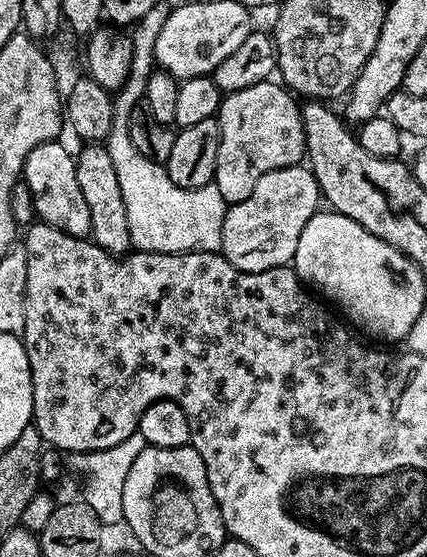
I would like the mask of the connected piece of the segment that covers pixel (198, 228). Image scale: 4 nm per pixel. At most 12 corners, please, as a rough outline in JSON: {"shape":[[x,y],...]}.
{"shape":[[119,91],[106,139],[137,251],[219,251],[216,185],[178,188],[130,140]]}

